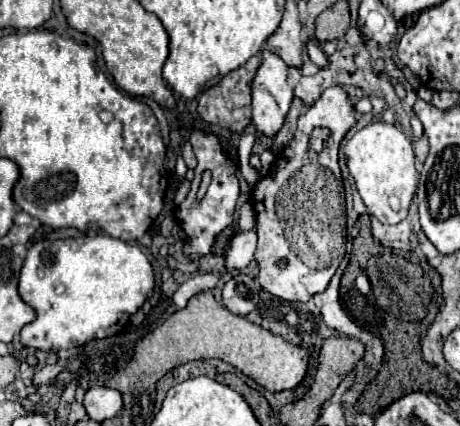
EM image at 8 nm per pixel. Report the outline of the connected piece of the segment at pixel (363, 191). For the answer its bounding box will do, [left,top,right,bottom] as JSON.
[346,122,418,224]

